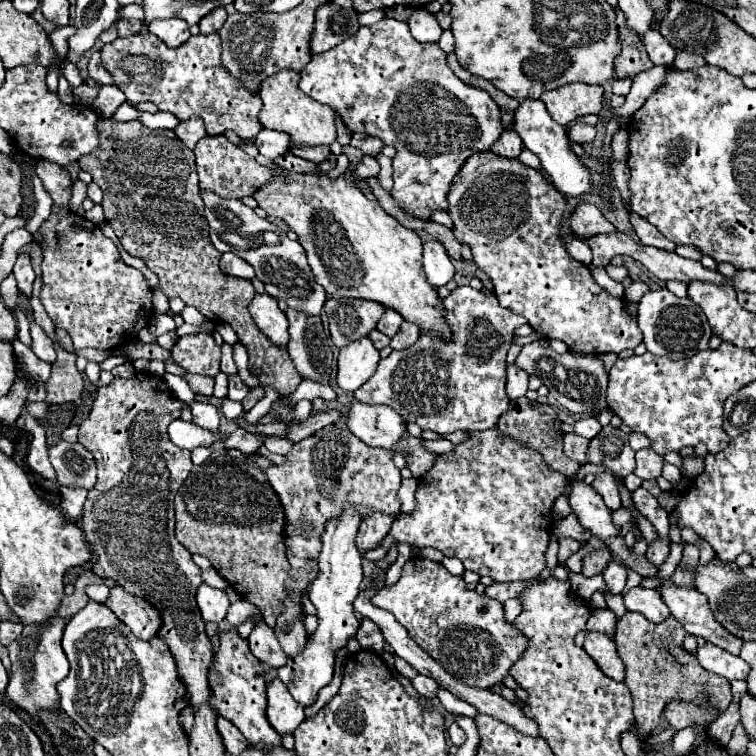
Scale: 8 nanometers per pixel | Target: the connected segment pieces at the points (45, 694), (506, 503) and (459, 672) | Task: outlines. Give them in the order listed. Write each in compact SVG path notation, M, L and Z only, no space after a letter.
M53 619L49 625L25 625L21 637L9 645L11 657L11 675L5 695L13 701L13 705L27 711L31 717L37 717L39 709L61 709L57 683L61 683L69 673L69 661L61 649L61 635L65 629L65 619Z
M497 429L471 433L471 439L457 445L455 453L439 455L433 469L419 479L415 493L415 511L401 513L393 521L389 535L397 543L415 547L435 547L445 557L457 557L465 569L489 575L495 581L533 579L545 569L545 549L551 531L553 501L563 495L567 477L551 471L539 453L527 449L521 441L501 437Z
M411 557L403 565L401 579L389 589L381 589L371 601L393 613L425 653L439 661L455 679L471 687L501 687L511 665L527 649L527 637L505 619L505 609L499 601L477 595L465 587L461 577L451 575L441 563L425 557Z

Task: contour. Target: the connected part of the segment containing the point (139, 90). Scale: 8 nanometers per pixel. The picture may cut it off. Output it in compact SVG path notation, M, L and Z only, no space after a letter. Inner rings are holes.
M137 33L103 45L101 63L131 105L151 101L159 111L169 111L179 117L179 121L187 121L191 115L201 117L207 135L221 135L233 129L241 139L251 139L263 127L259 125L259 109L263 109L261 97L257 91L247 91L243 81L223 69L221 51L217 33L195 35L175 49L151 33Z

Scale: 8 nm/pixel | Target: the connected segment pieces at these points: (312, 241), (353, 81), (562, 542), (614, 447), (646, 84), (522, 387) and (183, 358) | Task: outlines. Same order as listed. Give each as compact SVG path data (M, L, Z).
M369 155L361 157L351 177L339 175L337 179L331 179L323 171L297 173L297 171L287 171L283 167L275 167L273 173L275 173L275 181L271 181L271 185L263 185L263 189L257 189L253 197L259 203L259 207L267 211L269 217L277 217L285 221L287 227L297 233L299 243L307 251L309 265L315 273L315 281L323 285L327 297L357 297L357 299L377 301L385 307L399 311L405 321L417 323L421 331L437 331L441 337L447 339L451 337L451 331L447 329L447 323L441 317L443 313L441 299L437 297L435 287L427 283L423 273L423 265L421 265L423 243L419 235L403 227L389 213L385 213L377 201L369 201L359 189L361 179L379 173L379 161L375 157Z
M389 17L371 27L359 27L353 37L345 39L337 47L313 55L309 65L301 71L299 89L311 95L315 101L339 111L349 129L379 137L385 145L393 145L397 149L397 155L393 157L395 185L391 195L405 211L421 219L429 219L433 209L447 209L445 195L463 161L477 151L491 149L491 145L503 133L501 109L489 97L489 93L469 87L457 79L447 67L445 53L437 43L415 41L407 23Z
M563 537L563 539L559 539L559 561L561 561L561 563L567 561L569 555L573 555L579 547L581 547L581 543L575 541L575 539L571 539L571 537Z
M611 425L603 427L597 437L589 441L587 461L593 465L603 465L607 471L627 477L635 469L635 451L627 443L627 431L615 429Z
M659 65L659 67L651 67L651 69L645 71L645 73L635 75L633 87L631 87L631 91L629 91L629 95L627 95L625 105L619 107L619 109L613 109L611 117L617 117L617 115L629 117L629 115L633 115L657 89L663 87L665 77L667 77L669 71L671 71L671 67Z
M507 365L507 397L511 401L519 399L527 391L527 373L517 365Z
M207 333L179 337L171 353L177 365L191 365L191 373L219 373L221 349Z

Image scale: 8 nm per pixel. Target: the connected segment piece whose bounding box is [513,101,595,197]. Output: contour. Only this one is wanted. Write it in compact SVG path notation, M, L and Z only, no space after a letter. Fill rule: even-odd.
M523 101L519 105L519 109L515 111L513 127L521 135L523 145L541 159L543 171L549 175L551 183L563 195L581 197L581 195L591 193L595 189L593 177L591 177L591 169L587 165L583 165L583 161L573 153L571 141L569 141L569 135L567 135L565 127L561 127L559 123L553 121L553 117L547 113L547 109L545 109L545 105L541 101Z

